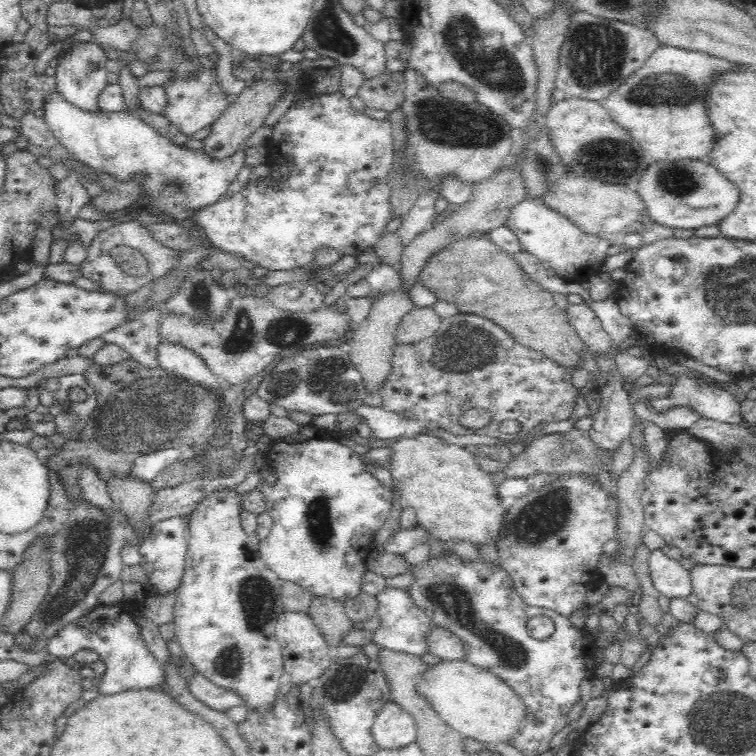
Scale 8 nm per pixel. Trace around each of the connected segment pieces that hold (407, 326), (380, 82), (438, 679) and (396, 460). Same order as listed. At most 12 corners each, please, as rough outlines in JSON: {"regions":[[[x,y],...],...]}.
{"regions":[[[415,306],[396,329],[397,344],[436,334],[441,317],[433,307]],[[402,73],[367,79],[357,95],[390,112],[405,100]],[[442,659],[418,693],[450,728],[488,746],[525,716],[498,675]],[[388,442],[387,469],[431,538],[495,544],[506,514],[472,450]]]}

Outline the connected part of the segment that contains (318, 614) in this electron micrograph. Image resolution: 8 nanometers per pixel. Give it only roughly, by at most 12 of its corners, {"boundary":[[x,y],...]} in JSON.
{"boundary":[[313,596],[307,614],[330,649],[353,629],[343,603]]}

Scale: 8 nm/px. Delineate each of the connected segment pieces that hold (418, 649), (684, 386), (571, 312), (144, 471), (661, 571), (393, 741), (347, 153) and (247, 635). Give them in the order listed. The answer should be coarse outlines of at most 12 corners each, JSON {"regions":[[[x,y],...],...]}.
{"regions":[[[388,586],[375,597],[382,648],[426,653],[436,626],[407,589]],[[680,378],[650,399],[655,412],[685,409],[730,425],[745,424],[728,390]],[[582,300],[566,306],[568,322],[594,354],[606,354],[610,337]],[[179,448],[140,454],[130,474],[148,482],[180,459]],[[658,548],[648,559],[654,588],[666,598],[692,593],[689,570]],[[391,700],[376,714],[377,748],[415,742],[412,715]],[[298,99],[270,174],[196,214],[215,248],[312,268],[382,244],[390,121]],[[236,487],[191,512],[175,640],[272,716],[284,581]]]}

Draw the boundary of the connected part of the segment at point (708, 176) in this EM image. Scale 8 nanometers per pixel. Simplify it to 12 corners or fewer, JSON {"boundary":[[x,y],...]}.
{"boundary":[[708,160],[654,161],[633,185],[652,222],[718,224],[740,191]]}

